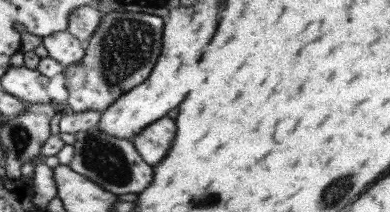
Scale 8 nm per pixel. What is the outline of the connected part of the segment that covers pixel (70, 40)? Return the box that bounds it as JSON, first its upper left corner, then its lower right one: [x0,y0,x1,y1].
[43,31,87,68]

